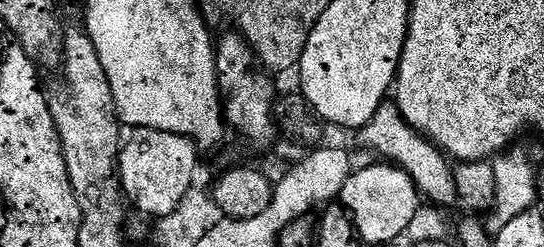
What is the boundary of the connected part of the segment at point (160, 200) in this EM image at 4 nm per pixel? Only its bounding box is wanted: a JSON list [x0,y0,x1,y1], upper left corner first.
[118,127,198,217]

